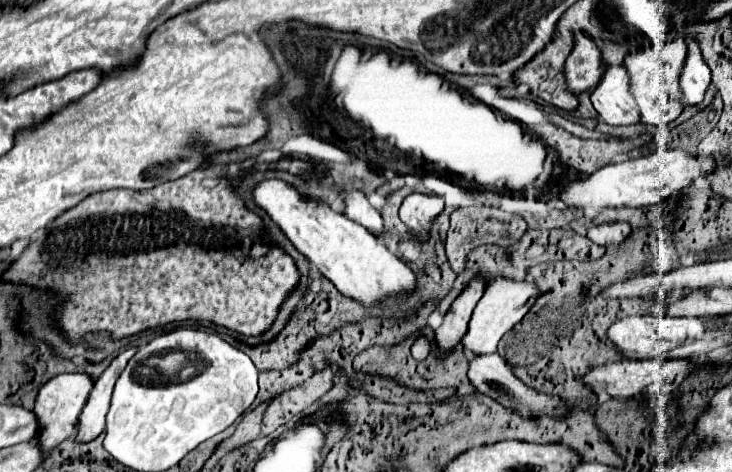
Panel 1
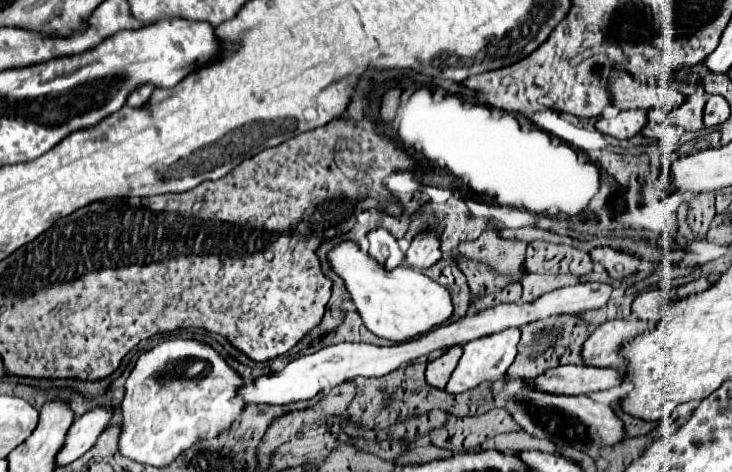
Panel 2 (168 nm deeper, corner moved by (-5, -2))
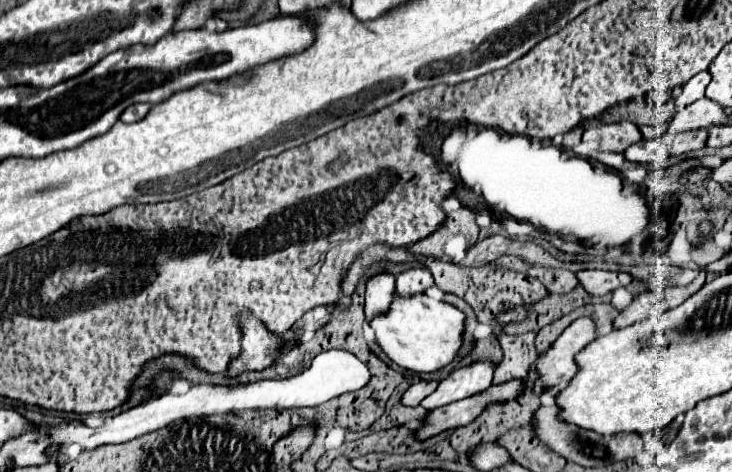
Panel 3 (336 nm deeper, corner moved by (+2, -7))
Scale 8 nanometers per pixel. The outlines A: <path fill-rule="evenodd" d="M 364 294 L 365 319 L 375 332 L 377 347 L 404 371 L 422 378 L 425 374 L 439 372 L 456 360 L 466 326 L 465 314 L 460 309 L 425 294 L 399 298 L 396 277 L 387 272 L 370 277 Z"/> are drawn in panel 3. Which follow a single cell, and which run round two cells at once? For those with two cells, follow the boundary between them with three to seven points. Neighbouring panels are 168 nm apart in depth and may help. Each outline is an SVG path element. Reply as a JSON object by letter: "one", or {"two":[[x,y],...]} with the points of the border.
{"A":{"two":[[395,294],[389,310],[373,317],[368,322]]}}

